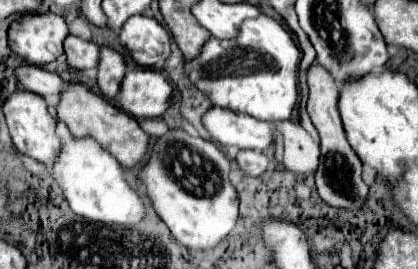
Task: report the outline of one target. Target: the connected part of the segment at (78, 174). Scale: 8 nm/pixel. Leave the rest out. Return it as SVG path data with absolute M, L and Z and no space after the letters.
M84 137L64 143L52 173L58 177L64 197L76 215L106 225L136 225L144 219L144 203L138 191L124 179L122 165L106 149L96 145L96 141Z

